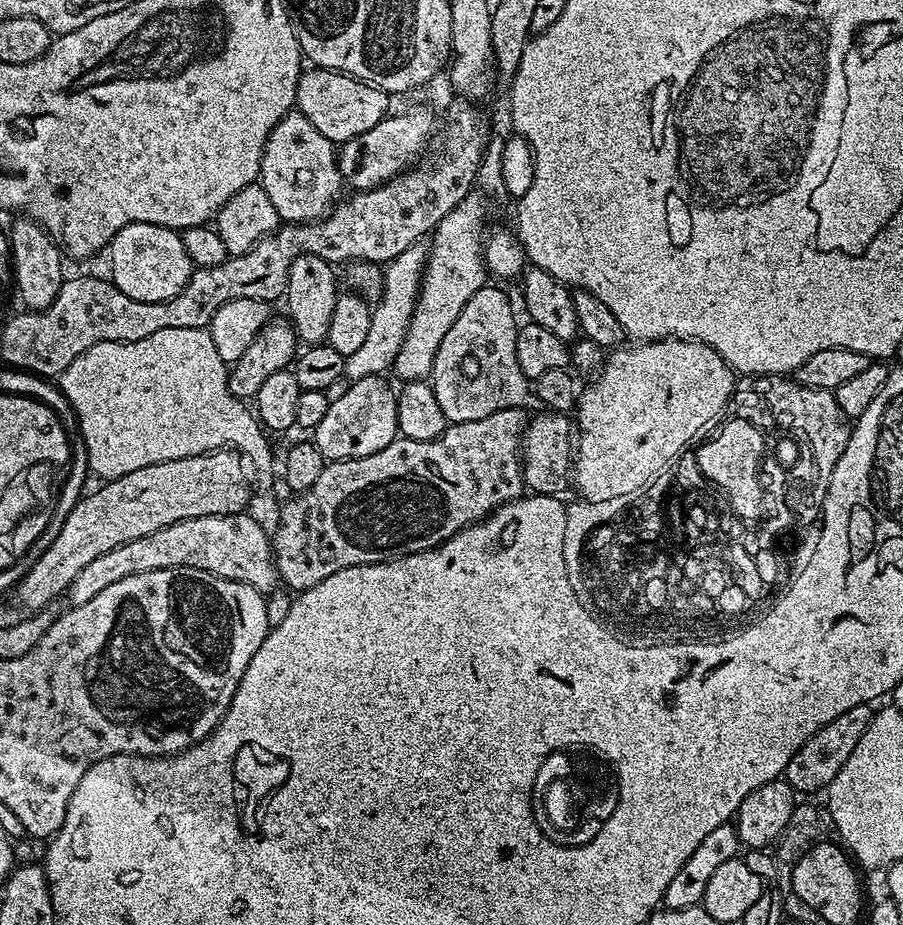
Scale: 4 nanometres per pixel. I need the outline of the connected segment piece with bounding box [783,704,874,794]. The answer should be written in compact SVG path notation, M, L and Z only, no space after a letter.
M859 704L846 710L846 714L838 714L838 718L834 718L834 722L826 722L826 726L818 729L800 747L798 754L794 754L794 758L790 758L783 779L788 781L788 785L797 794L823 793L827 789L828 783L838 774L838 770L842 770L842 766L846 766L846 758L850 758L850 754L854 754L854 746L858 746L858 738L862 738L862 734L866 734L866 726L870 726L873 715L872 704Z

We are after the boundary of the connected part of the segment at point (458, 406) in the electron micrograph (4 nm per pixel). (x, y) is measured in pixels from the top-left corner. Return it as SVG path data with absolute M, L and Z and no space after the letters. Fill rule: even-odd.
M486 286L462 306L462 314L454 318L454 326L446 330L446 338L434 354L430 377L438 406L442 406L449 424L478 422L478 418L490 418L498 410L527 409L528 403L533 403L530 381L518 366L517 327L512 304L500 288Z

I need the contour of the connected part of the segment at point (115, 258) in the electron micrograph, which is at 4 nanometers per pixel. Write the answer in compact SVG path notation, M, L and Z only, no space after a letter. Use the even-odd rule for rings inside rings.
M150 222L122 226L108 245L107 256L112 267L112 283L126 294L126 298L134 298L134 302L166 302L174 298L184 289L194 271L190 254L186 254L183 235L175 228Z

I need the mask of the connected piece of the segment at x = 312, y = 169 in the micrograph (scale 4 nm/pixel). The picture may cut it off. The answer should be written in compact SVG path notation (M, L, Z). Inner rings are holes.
M298 110L288 112L280 119L278 126L274 126L262 154L258 183L274 204L281 221L311 225L323 221L331 213L341 199L342 189L337 151L337 145Z

